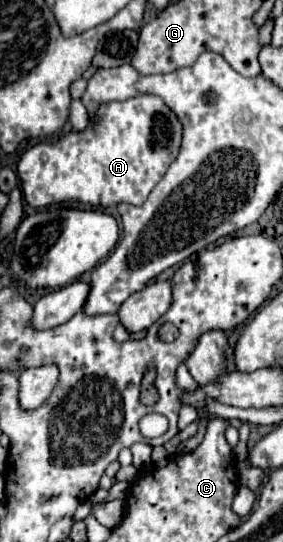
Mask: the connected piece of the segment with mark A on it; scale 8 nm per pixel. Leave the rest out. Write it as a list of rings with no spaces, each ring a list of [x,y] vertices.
[[[139,95],[127,101],[115,101],[101,105],[99,123],[91,125],[81,133],[67,133],[55,141],[39,143],[27,149],[19,159],[19,179],[23,197],[31,207],[47,207],[63,201],[83,201],[89,205],[117,205],[121,201],[141,205],[157,181],[165,175],[167,167],[179,153],[181,123],[175,113],[155,95]]]

